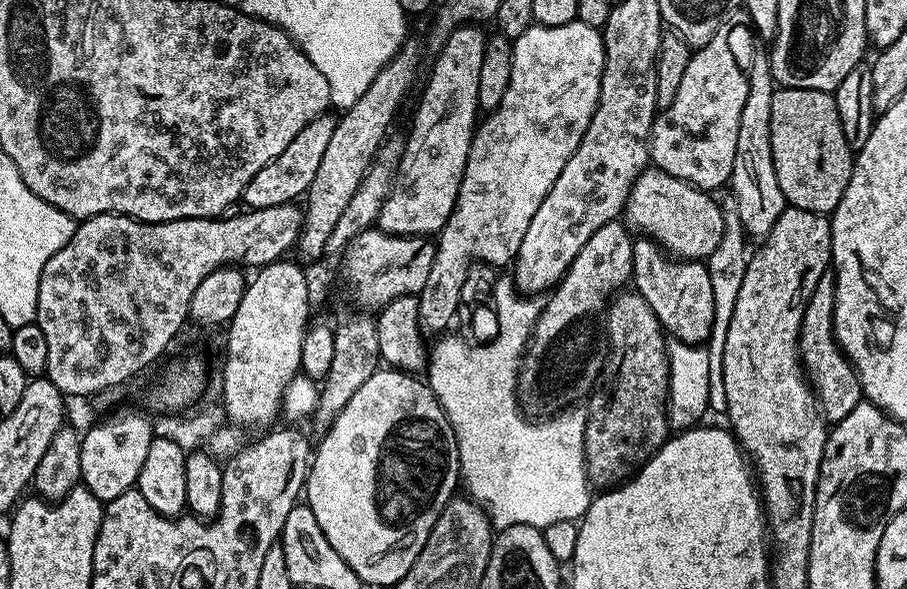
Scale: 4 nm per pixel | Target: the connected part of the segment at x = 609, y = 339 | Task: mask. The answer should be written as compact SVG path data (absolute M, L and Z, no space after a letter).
M621 290L608 301L602 317L602 336L606 341L602 376L605 381L608 379L608 385L605 386L604 392L597 391L587 401L589 404L588 408L586 407L584 422L584 469L588 472L589 485L600 490L611 490L635 476L640 467L669 439L670 417L666 407L668 344L666 333L660 327L654 310L650 310L646 298L642 298L634 290Z

